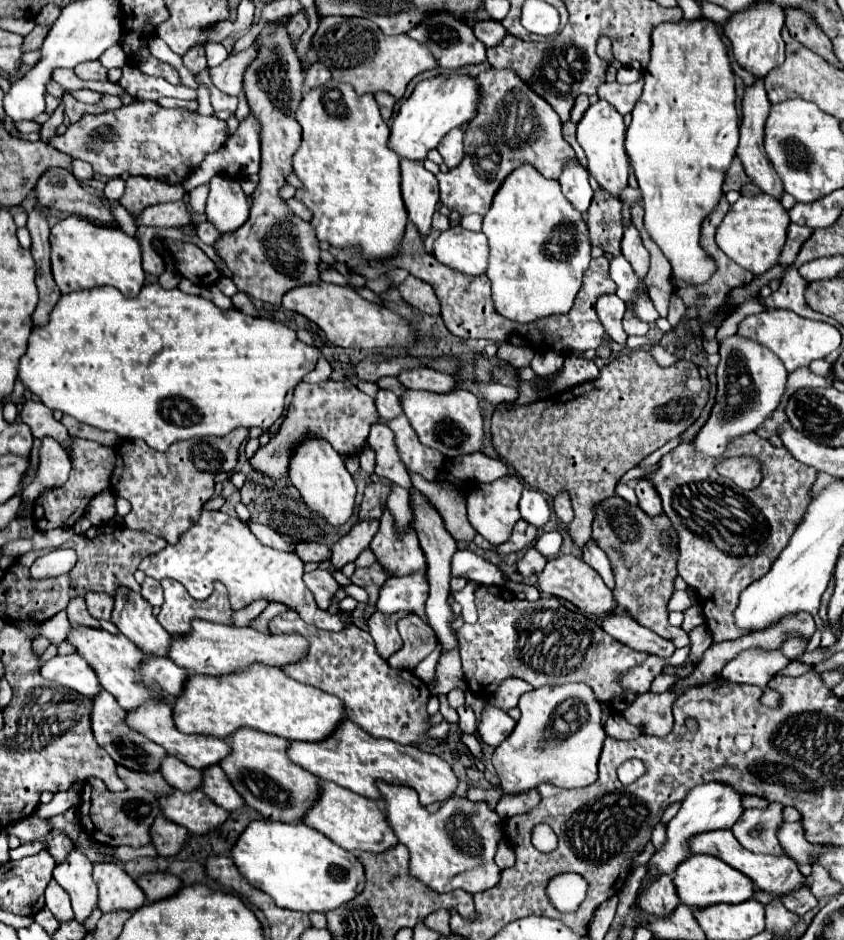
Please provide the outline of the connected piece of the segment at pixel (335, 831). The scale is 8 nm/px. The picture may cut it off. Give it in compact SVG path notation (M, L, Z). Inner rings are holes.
M322 783L322 791L314 807L306 813L304 823L320 833L324 833L328 839L332 839L336 845L340 845L346 851L366 851L366 853L386 853L398 843L398 837L394 835L392 827L386 821L386 809L382 801L366 799L358 793L352 793L336 783Z

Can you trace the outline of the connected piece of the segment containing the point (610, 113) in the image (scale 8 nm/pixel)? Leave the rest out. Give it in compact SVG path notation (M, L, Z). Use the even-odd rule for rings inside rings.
M598 101L588 107L586 115L578 123L578 143L582 145L586 157L588 157L588 169L604 187L608 193L614 193L620 197L620 191L628 185L628 173L630 173L630 163L624 151L624 117L608 103L608 101Z

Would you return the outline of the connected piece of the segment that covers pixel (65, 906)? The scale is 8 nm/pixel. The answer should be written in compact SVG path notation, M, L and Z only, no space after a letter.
M54 879L46 887L46 907L54 913L58 923L66 923L66 921L74 919L74 913L70 907L70 897Z

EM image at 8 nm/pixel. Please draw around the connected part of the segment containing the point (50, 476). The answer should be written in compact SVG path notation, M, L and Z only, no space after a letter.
M46 437L40 447L40 465L34 481L22 491L22 501L34 503L40 493L46 489L60 487L68 481L70 475L70 457L68 453L52 439Z

